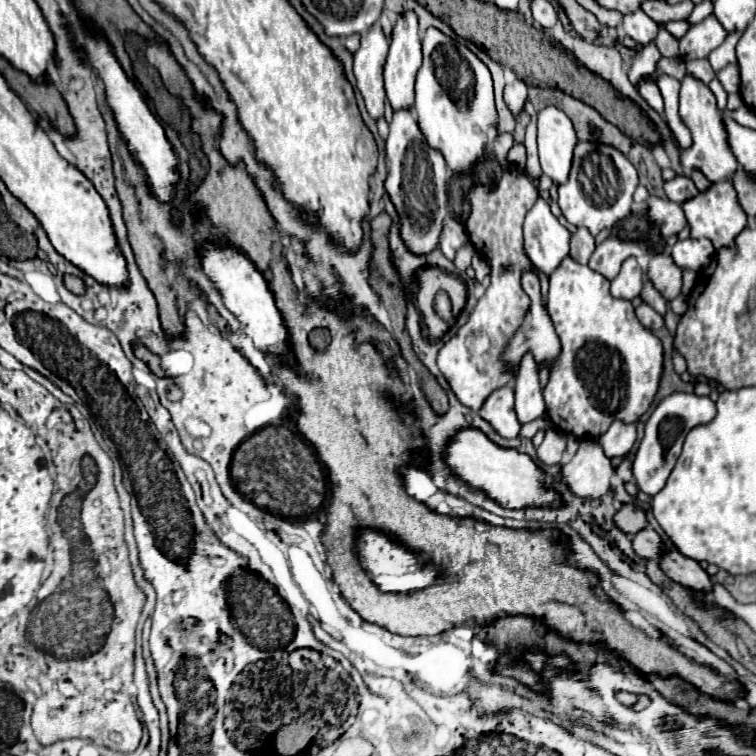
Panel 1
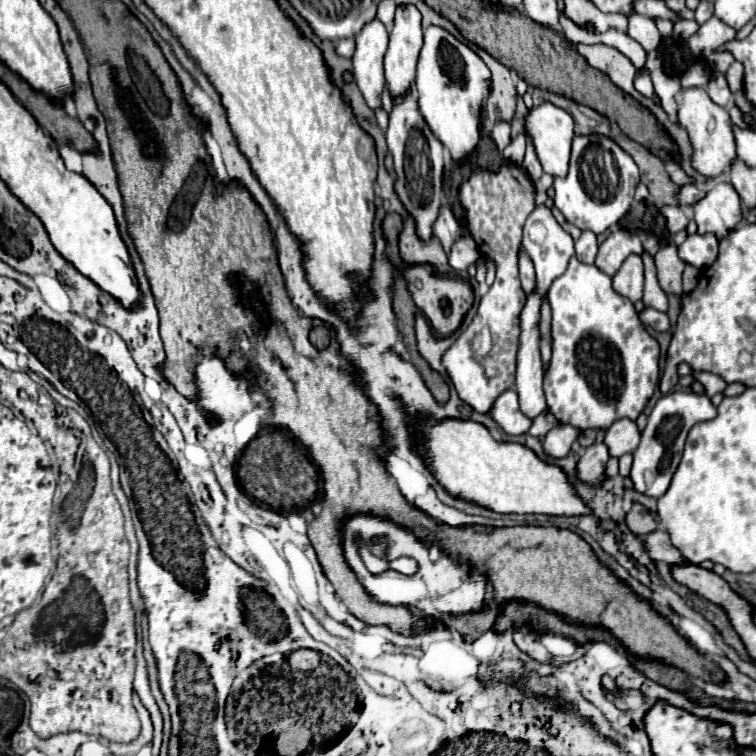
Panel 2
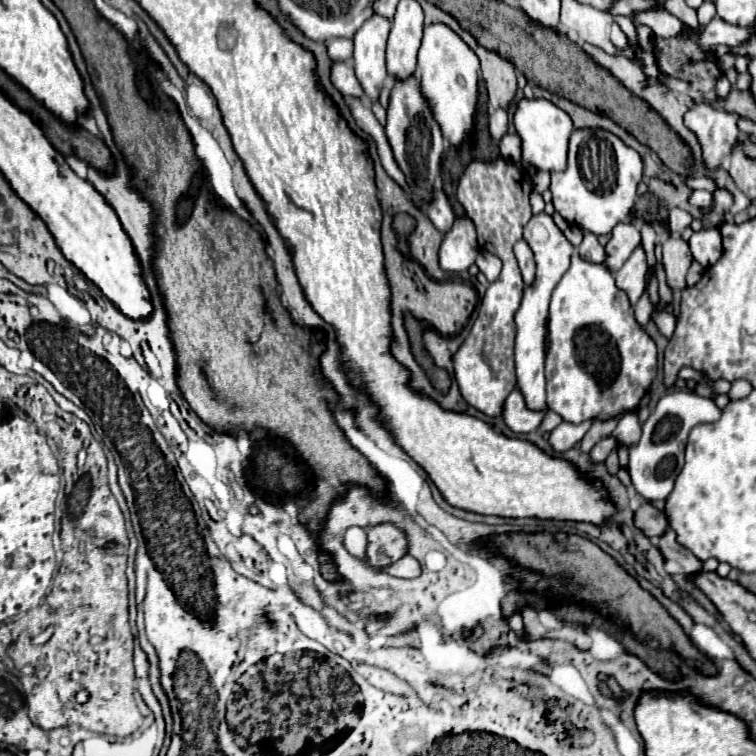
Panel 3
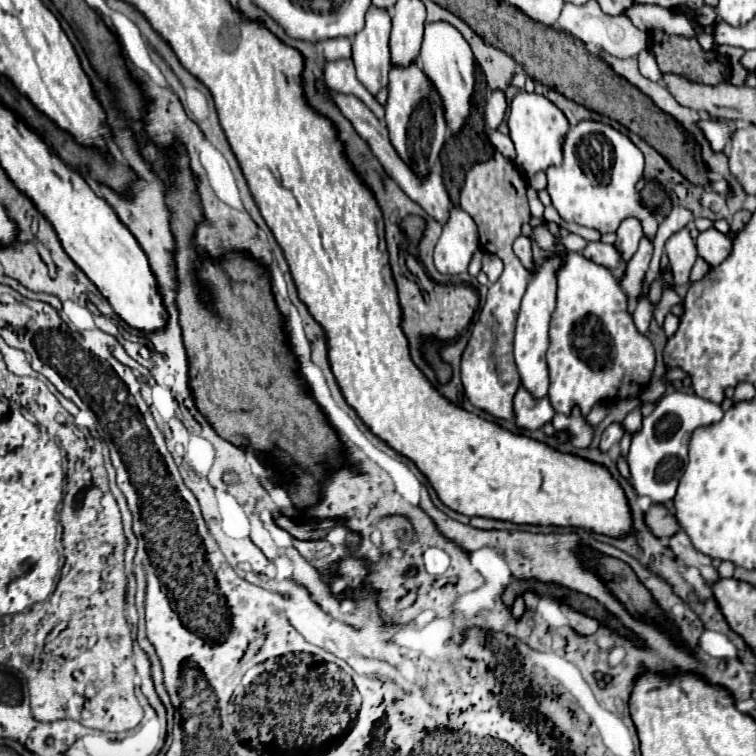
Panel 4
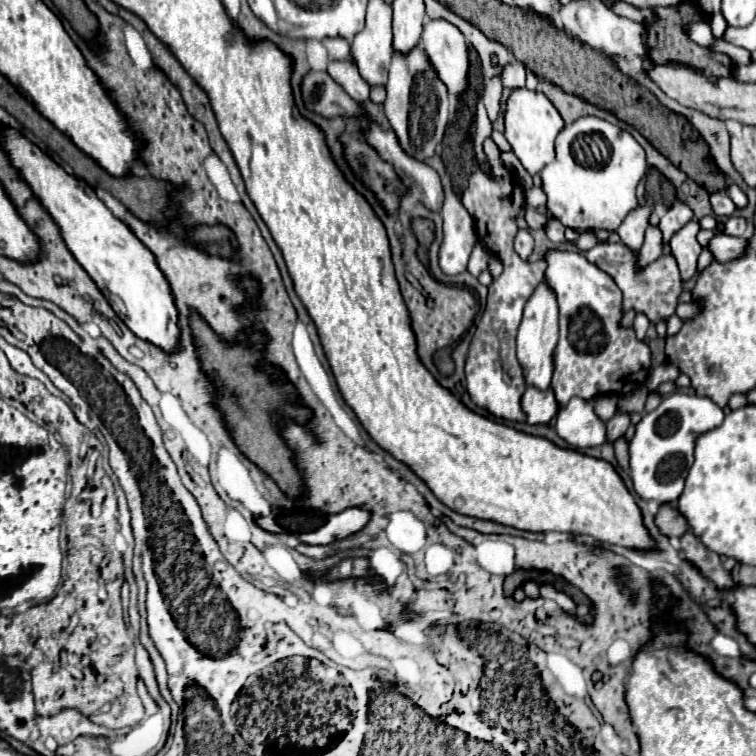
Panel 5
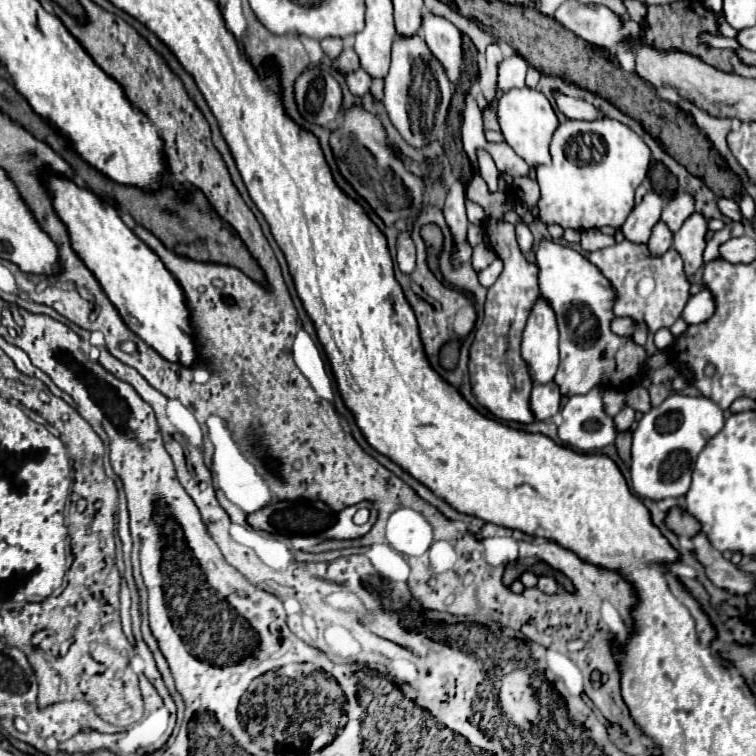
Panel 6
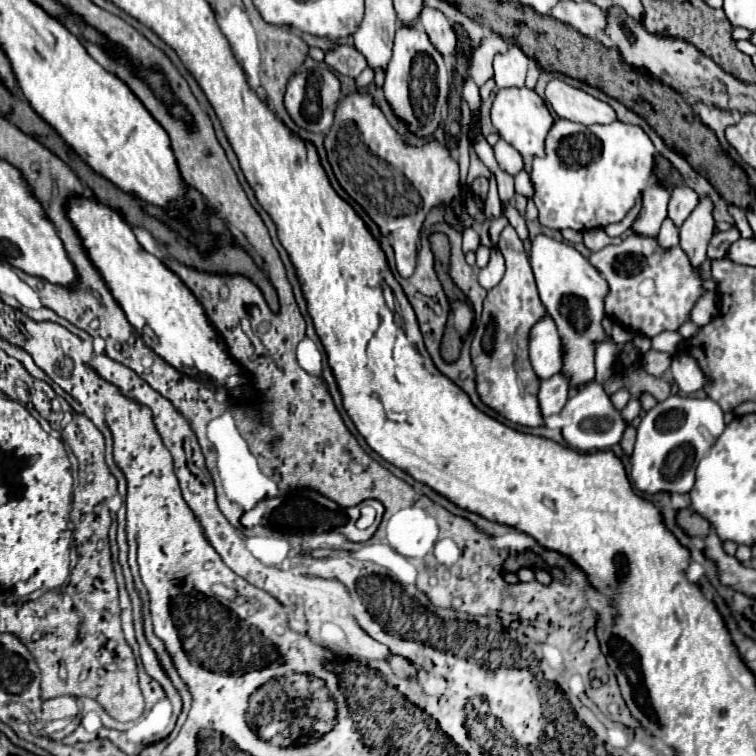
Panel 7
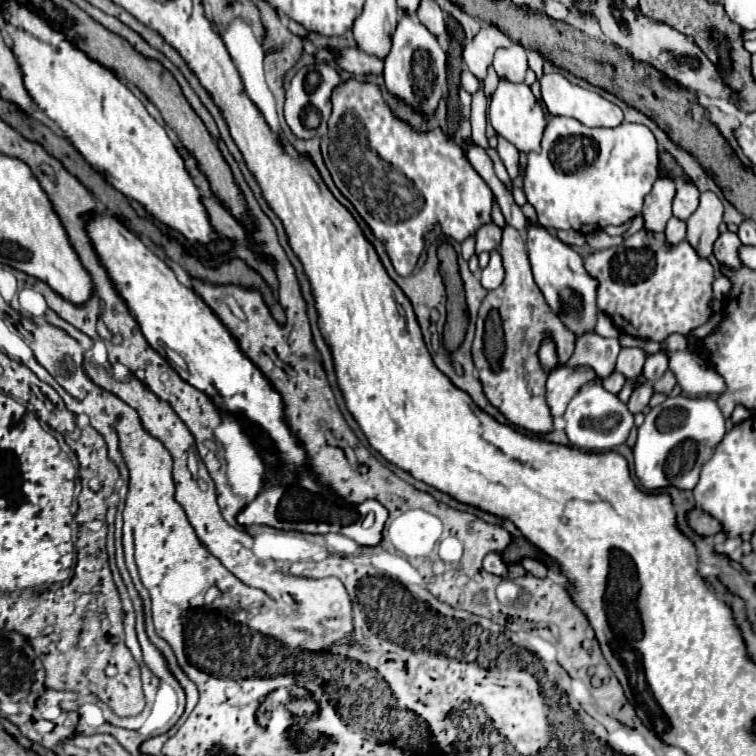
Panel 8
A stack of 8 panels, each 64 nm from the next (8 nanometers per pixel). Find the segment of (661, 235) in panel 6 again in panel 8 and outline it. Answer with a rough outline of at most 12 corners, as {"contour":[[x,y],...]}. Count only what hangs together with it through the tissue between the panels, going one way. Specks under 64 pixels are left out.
{"contour":[[670,218],[664,234],[668,244],[684,240],[686,222]]}

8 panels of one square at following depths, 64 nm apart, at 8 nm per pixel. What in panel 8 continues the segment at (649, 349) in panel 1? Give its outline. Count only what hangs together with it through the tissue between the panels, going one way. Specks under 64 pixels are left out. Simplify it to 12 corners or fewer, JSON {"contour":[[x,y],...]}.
{"contour":[[528,228],[534,280],[562,324],[594,332],[598,280],[582,256]]}

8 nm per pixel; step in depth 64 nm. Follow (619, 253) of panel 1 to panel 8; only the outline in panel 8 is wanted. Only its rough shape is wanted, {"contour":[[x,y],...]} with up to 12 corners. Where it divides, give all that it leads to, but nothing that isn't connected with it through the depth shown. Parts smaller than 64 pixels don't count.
{"contour":[[658,178],[644,198],[644,228],[662,232],[676,184]]}

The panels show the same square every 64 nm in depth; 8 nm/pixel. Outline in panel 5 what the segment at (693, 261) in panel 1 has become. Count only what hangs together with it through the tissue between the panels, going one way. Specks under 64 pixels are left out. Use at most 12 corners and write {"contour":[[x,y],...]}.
{"contour":[[716,232],[708,250],[716,262],[740,256],[744,238]]}

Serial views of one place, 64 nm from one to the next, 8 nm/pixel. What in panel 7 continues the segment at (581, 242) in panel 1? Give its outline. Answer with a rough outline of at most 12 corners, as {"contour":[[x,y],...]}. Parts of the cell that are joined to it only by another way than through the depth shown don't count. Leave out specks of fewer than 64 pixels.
{"contour":[[632,234],[588,260],[610,320],[678,330],[704,294],[678,246]]}

